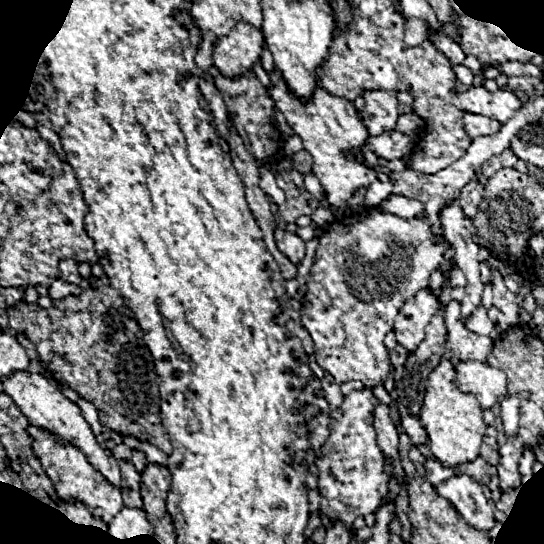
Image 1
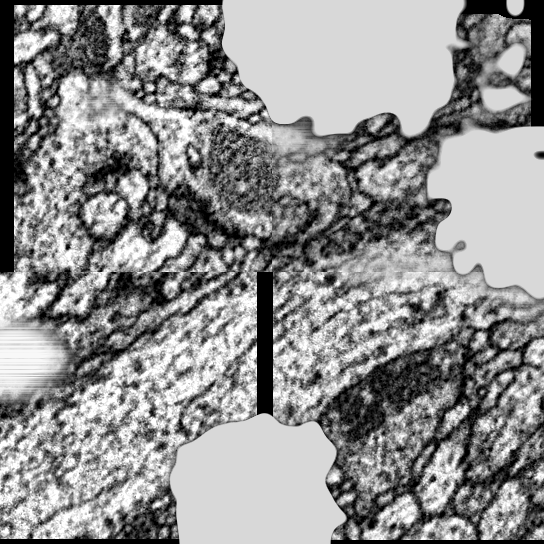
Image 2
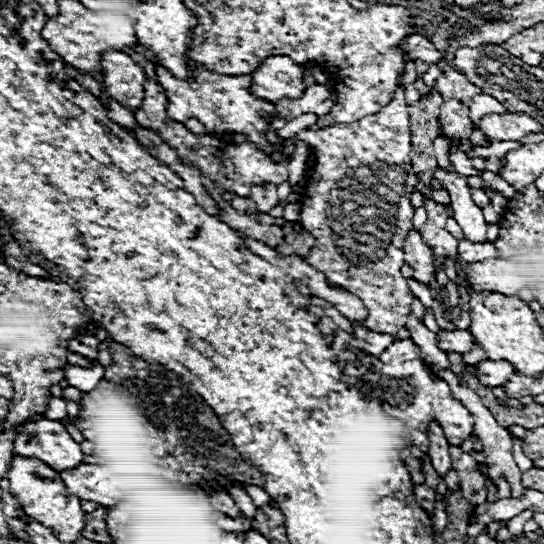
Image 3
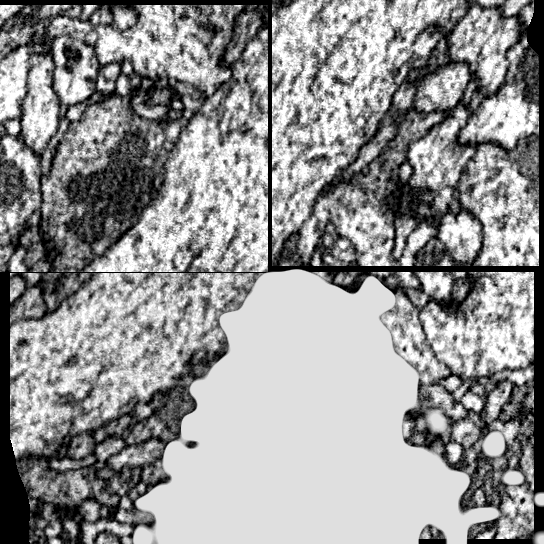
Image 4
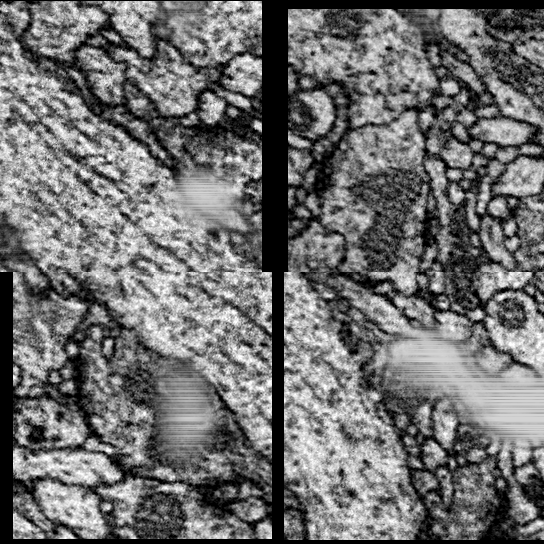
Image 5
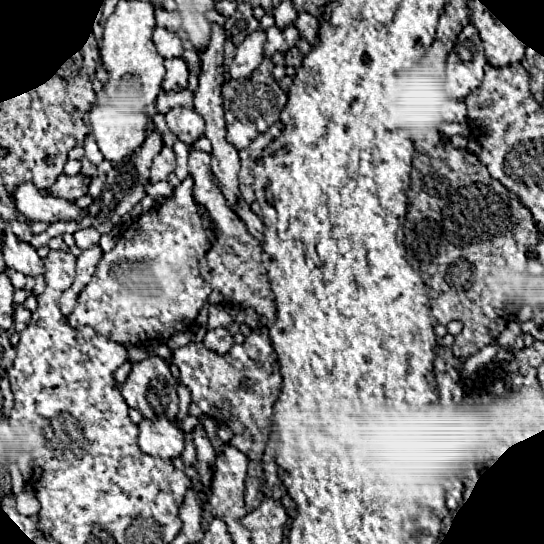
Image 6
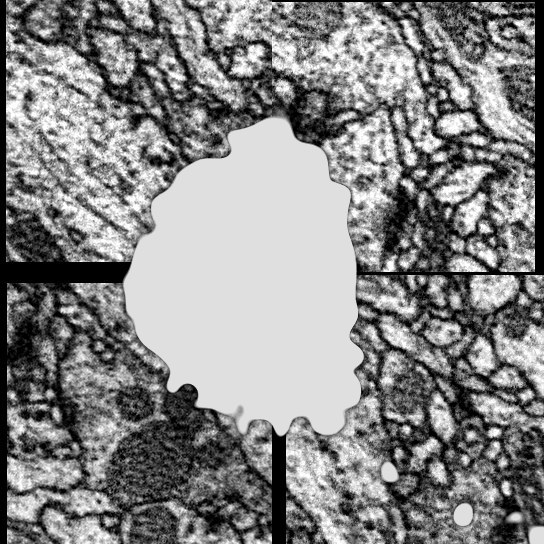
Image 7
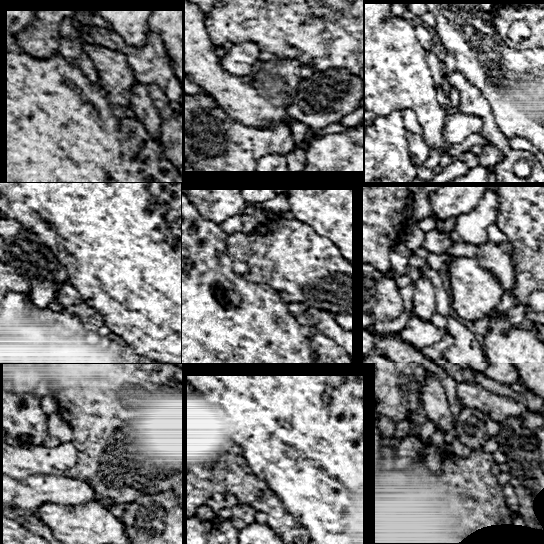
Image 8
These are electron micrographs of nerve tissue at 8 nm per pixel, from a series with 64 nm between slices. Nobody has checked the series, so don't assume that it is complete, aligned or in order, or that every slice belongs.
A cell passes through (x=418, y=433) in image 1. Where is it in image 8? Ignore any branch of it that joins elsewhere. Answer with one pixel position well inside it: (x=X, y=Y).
(x=418, y=333)

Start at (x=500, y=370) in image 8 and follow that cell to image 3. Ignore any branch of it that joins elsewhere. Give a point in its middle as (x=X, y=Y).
(x=520, y=386)

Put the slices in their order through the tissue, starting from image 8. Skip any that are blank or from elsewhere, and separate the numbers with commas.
8, 7, 6, 5, 4, 3, 2, 1

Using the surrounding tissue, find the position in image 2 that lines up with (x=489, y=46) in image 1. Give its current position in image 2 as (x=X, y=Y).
(x=18, y=112)

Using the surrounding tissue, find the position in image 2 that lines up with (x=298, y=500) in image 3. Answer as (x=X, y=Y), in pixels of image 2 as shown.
(x=499, y=300)

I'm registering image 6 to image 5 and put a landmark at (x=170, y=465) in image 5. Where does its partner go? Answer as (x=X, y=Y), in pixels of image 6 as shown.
(x=488, y=195)

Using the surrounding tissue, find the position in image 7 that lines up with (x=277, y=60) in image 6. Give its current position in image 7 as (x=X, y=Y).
(x=418, y=440)

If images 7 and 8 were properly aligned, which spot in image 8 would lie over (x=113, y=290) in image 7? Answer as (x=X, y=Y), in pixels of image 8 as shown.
(x=106, y=280)

